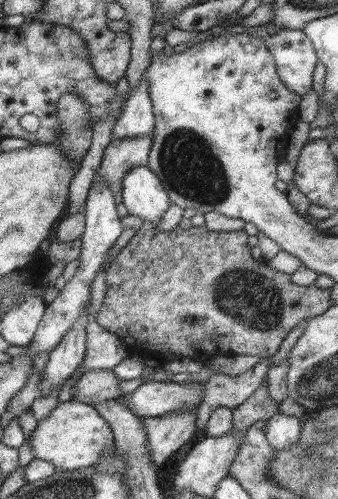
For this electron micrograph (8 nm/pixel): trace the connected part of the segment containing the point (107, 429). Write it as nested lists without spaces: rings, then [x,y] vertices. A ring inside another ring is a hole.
[[[72,399],[59,402],[47,418],[40,420],[29,438],[29,444],[33,450],[33,458],[50,462],[61,472],[94,466],[103,449],[115,445],[112,427],[100,412],[92,405]]]

